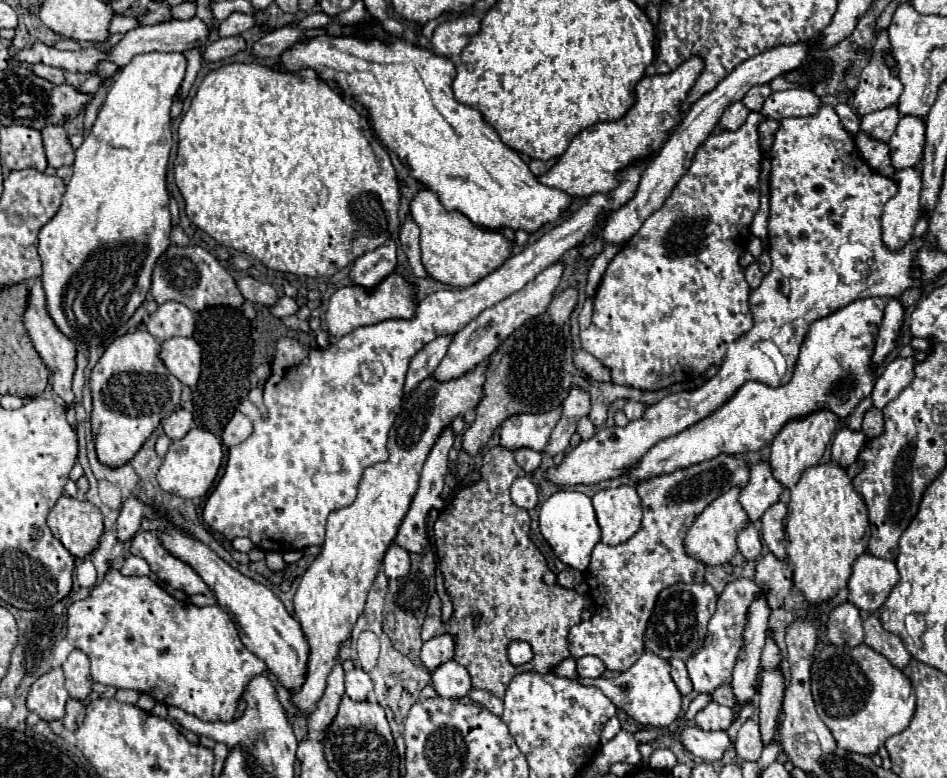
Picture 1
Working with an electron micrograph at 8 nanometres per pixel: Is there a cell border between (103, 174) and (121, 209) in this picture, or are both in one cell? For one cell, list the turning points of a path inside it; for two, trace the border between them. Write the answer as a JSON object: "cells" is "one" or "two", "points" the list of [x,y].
{"cells":"one","points":[[106,192]]}

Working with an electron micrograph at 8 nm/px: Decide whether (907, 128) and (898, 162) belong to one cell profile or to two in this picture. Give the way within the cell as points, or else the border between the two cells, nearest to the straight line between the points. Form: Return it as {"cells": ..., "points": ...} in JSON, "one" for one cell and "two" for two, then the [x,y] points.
{"cells":"one","points":[[903,135],[903,155]]}

